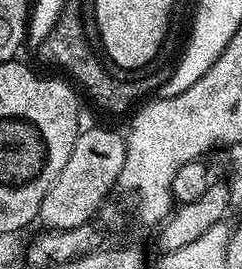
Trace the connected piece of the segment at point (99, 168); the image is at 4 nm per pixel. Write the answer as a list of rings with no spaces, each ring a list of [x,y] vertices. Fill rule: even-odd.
[[[107,127],[80,130],[73,153],[69,153],[69,161],[65,161],[65,169],[57,173],[57,181],[49,185],[45,201],[41,201],[38,222],[43,223],[42,226],[48,231],[68,231],[88,226],[91,218],[98,211],[100,214],[106,204],[126,156],[127,145],[122,134],[118,135]]]

